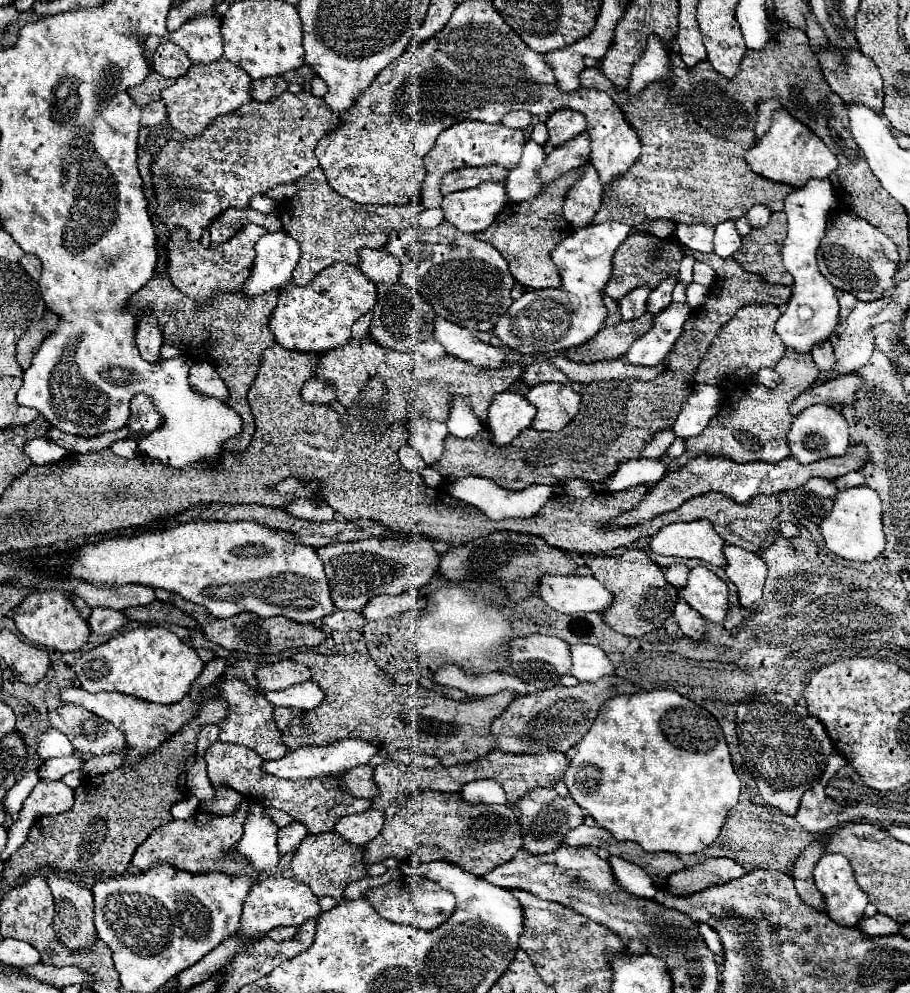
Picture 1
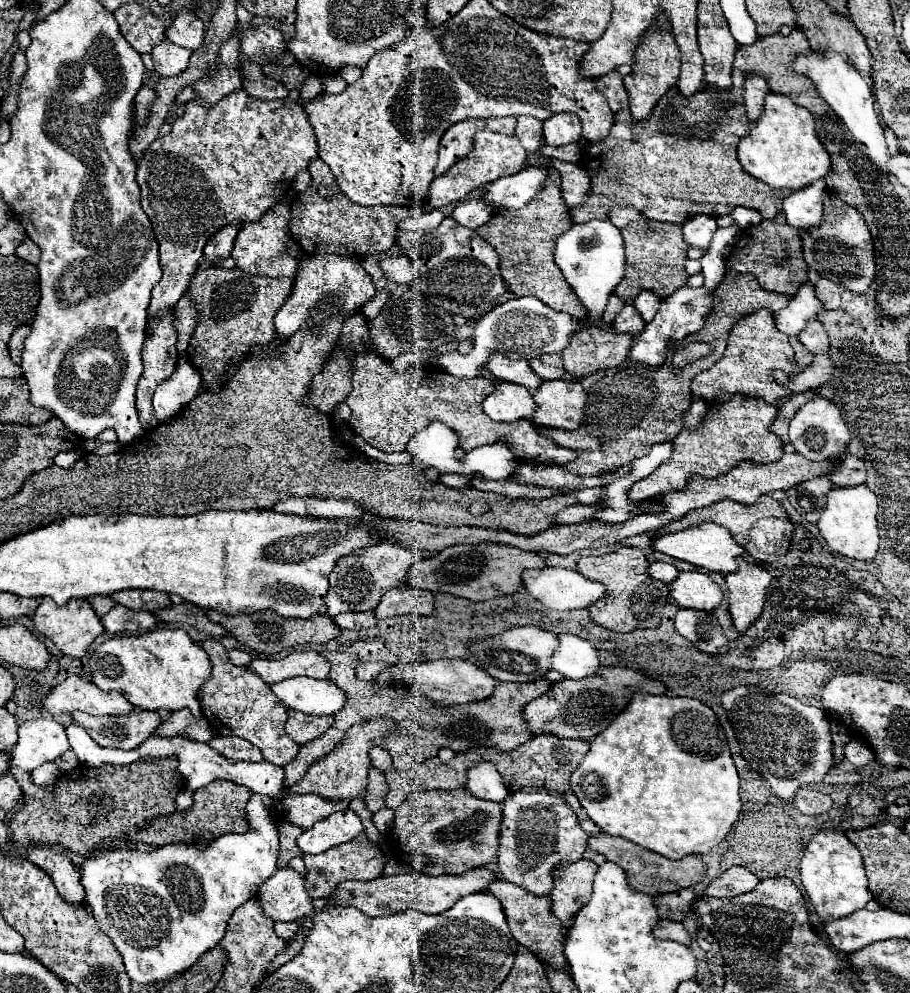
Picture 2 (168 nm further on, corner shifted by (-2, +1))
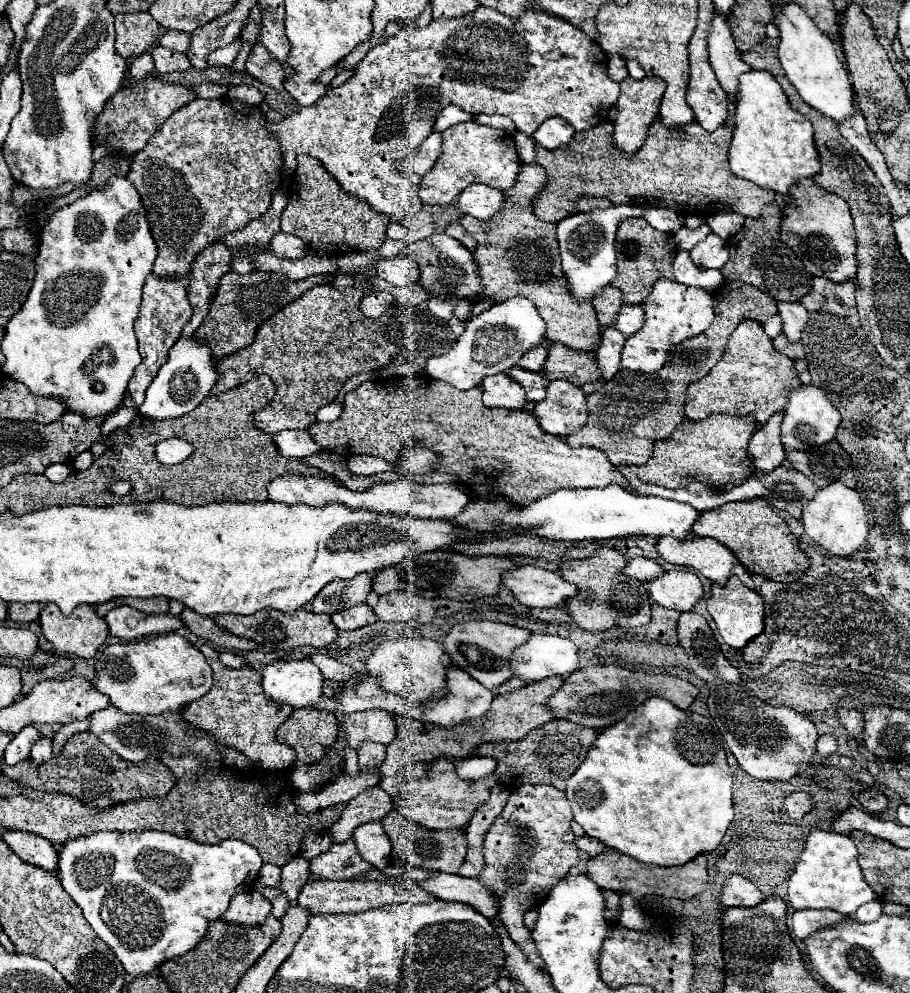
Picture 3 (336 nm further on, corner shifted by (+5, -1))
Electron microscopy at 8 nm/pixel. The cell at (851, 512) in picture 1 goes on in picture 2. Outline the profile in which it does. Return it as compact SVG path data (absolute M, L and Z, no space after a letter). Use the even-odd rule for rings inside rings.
M854 486L854 488L834 488L828 492L826 508L820 514L820 520L816 522L822 538L826 544L848 558L856 560L874 560L878 554L878 526L876 526L876 514L878 514L878 498L868 486Z

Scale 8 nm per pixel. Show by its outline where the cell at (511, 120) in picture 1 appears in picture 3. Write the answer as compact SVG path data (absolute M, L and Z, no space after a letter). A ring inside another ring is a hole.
M515 132L513 138L515 138L517 152L519 152L521 160L523 160L523 162L533 162L533 160L535 160L535 150L533 150L533 148L535 148L535 140L533 140L531 136L523 134L523 132Z

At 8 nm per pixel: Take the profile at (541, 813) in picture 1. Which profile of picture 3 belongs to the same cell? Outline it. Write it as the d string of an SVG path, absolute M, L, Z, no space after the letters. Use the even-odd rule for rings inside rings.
M523 784L511 792L503 812L495 818L483 840L485 868L479 880L499 896L499 918L511 940L515 940L525 956L541 970L545 970L545 966L531 940L529 928L523 924L523 914L537 908L549 894L549 888L553 888L571 866L577 866L579 848L575 846L571 820L573 812L565 792L545 784Z

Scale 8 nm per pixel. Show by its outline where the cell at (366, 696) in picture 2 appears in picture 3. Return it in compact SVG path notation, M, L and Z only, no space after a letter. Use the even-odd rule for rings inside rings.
M549 678L549 680L535 682L535 684L527 684L509 696L495 696L491 710L485 716L481 716L477 720L467 720L451 730L435 726L435 724L411 720L411 718L397 714L395 716L397 718L397 736L387 746L387 756L379 770L383 776L393 776L399 770L403 770L405 766L411 766L417 762L429 762L429 760L435 760L445 754L451 758L471 758L475 748L485 742L521 740L521 738L525 738L525 734L529 730L553 720L549 698L553 696L553 692L557 692L561 688L561 684L565 684L565 680L567 678Z

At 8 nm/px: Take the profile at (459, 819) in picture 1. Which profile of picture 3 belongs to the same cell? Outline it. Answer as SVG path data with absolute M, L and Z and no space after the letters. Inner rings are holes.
M391 810L391 814L387 814L383 818L383 826L393 844L391 864L399 864L405 868L423 868L423 870L437 870L437 872L447 872L447 874L459 874L459 868L461 868L461 864L465 860L465 852L467 852L465 832L427 830L423 826L411 824L397 810Z

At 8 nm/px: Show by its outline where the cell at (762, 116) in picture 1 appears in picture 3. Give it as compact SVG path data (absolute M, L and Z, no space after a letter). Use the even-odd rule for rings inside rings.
M715 8L713 20L707 36L707 50L709 50L709 62L713 66L713 72L723 86L723 90L729 94L729 100L733 102L737 94L737 80L743 72L749 72L751 68L741 60L741 54L733 42L731 30L727 26L725 16Z

